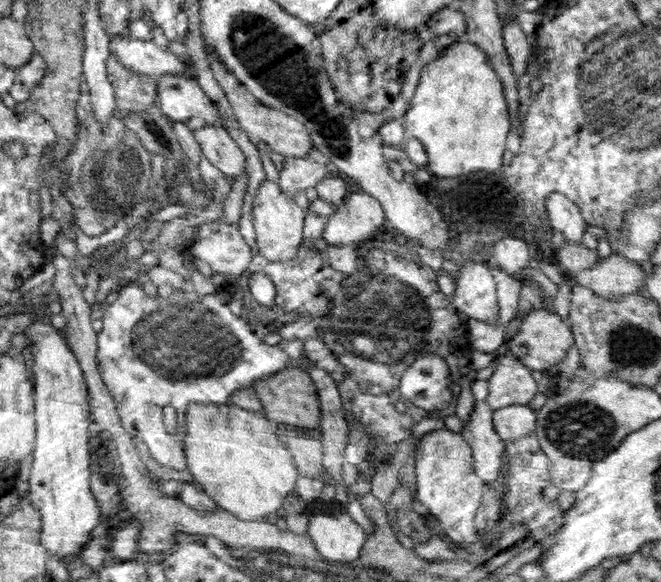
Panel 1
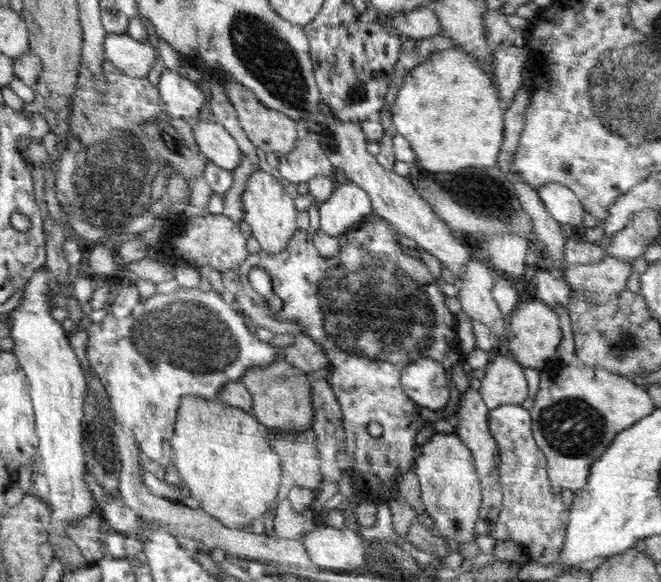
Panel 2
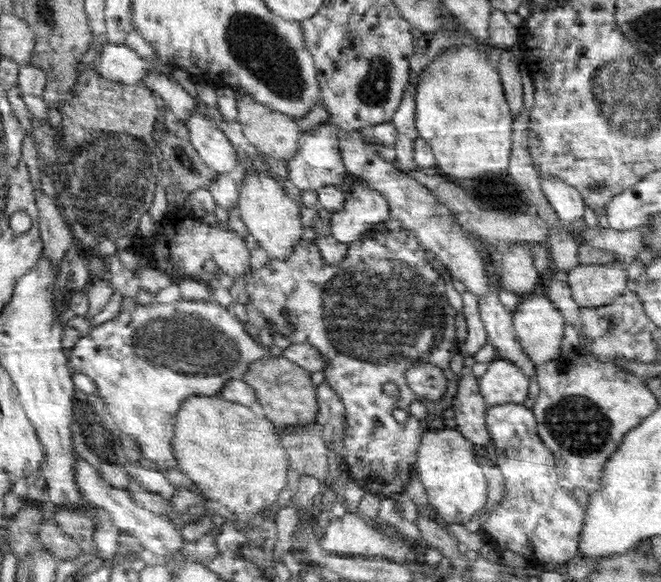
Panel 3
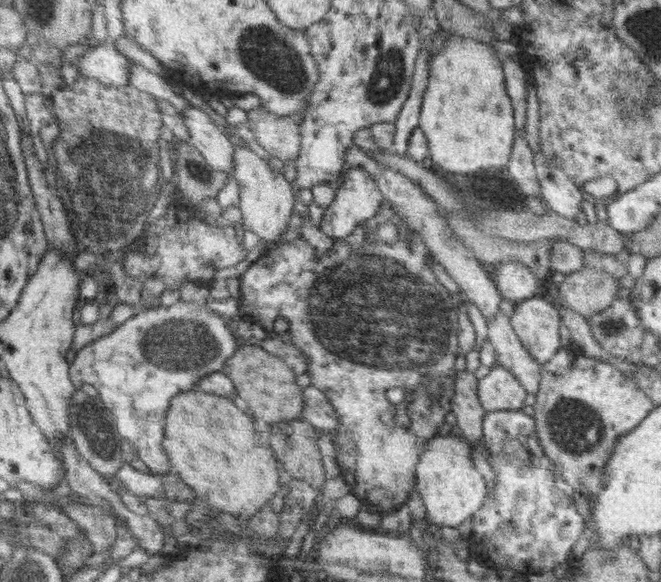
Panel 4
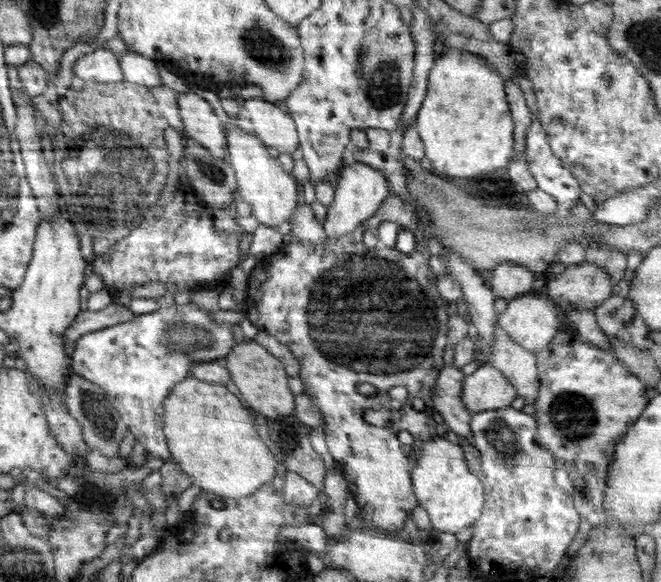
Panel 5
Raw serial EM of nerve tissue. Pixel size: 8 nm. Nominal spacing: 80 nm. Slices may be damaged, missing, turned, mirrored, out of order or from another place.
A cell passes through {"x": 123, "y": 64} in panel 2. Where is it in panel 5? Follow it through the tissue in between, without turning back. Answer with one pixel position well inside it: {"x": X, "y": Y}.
{"x": 100, "y": 66}

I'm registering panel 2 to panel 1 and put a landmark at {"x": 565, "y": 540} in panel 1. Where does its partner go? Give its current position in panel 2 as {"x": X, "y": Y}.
{"x": 562, "y": 538}

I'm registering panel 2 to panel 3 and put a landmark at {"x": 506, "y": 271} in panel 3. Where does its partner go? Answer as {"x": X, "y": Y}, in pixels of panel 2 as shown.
{"x": 496, "y": 268}

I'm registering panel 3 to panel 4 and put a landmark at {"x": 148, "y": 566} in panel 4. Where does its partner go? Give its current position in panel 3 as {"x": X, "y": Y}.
{"x": 150, "y": 560}

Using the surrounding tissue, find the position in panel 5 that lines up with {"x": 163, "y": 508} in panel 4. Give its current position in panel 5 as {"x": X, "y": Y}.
{"x": 161, "y": 494}

